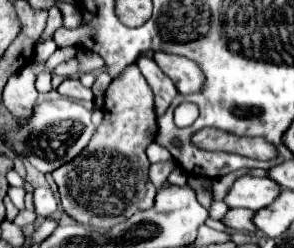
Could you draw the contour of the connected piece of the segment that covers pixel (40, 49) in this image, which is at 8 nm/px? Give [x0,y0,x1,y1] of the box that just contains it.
[35,39,57,63]

